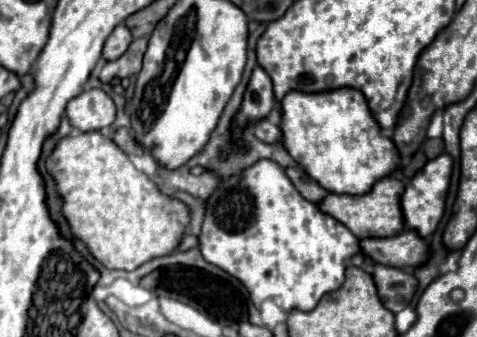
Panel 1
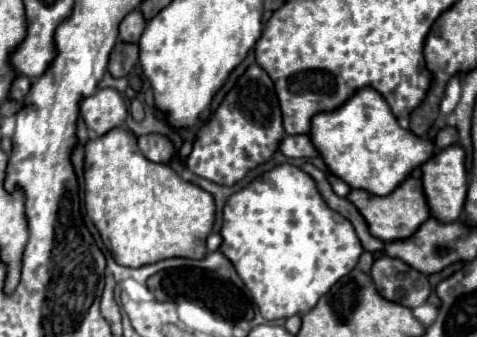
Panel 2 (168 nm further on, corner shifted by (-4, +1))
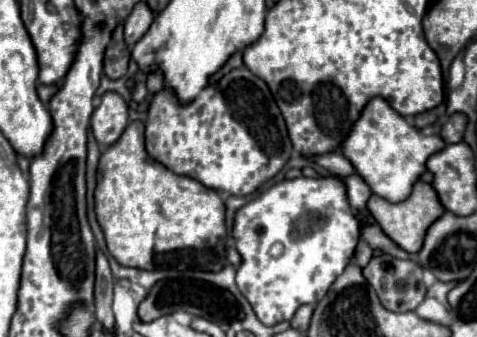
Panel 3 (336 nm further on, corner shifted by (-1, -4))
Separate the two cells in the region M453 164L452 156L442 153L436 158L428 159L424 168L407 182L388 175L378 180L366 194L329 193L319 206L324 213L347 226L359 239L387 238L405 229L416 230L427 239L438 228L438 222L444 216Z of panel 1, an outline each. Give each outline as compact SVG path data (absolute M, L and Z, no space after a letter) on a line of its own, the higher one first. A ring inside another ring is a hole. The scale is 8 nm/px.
M442 153L436 158L428 159L424 168L413 178L407 180L405 191L401 198L405 229L416 230L420 236L427 239L438 228L438 222L444 216L446 195L450 186L450 174L452 174L453 164L452 156Z
M388 175L378 180L378 182L374 184L374 187L372 187L372 190L366 194L351 195L329 193L319 206L324 213L330 214L330 216L342 222L344 226L347 226L347 228L353 232L354 236L359 239L387 238L405 230L401 205L405 185L406 182L400 181L392 175Z

